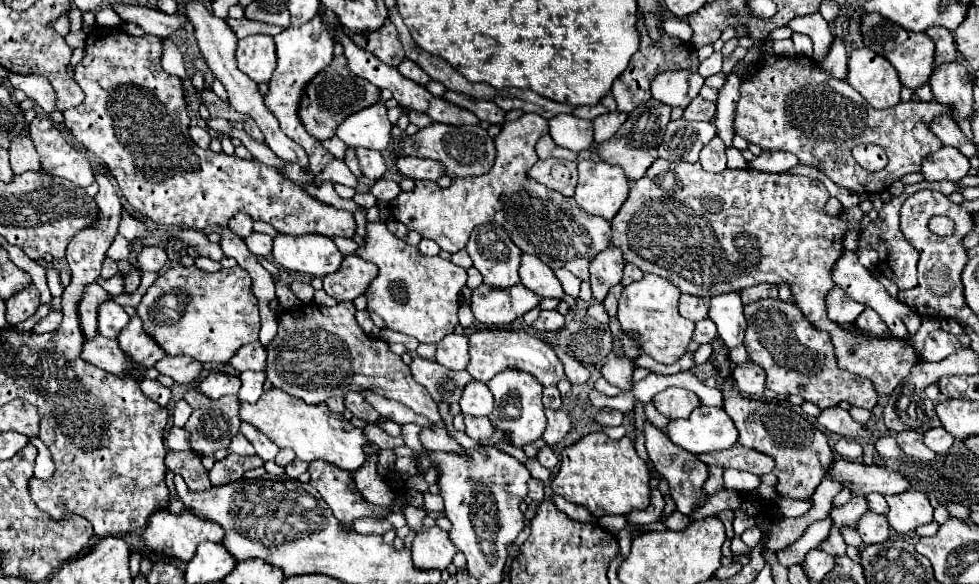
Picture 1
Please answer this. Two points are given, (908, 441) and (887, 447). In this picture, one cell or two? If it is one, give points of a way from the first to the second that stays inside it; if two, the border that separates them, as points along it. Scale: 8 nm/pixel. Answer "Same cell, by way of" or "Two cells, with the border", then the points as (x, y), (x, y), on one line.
Two cells, with the border (894, 436), (895, 440), (897, 441), (897, 444), (899, 445), (899, 448), (901, 448), (902, 453), (904, 453), (905, 458)

